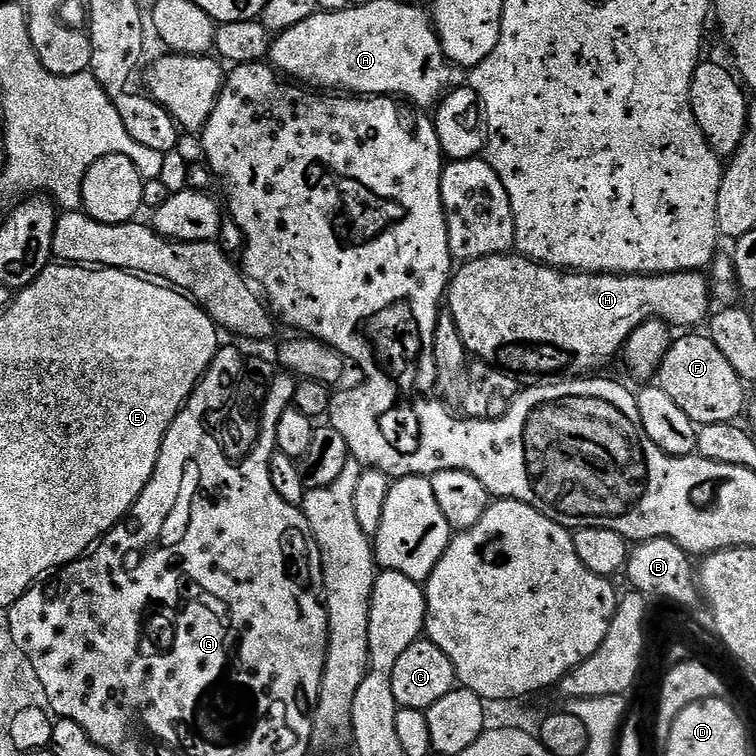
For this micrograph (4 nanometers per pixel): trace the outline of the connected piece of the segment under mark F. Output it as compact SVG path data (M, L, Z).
M696 334L681 335L684 336L681 340L680 337L673 339L666 358L662 358L660 363L658 387L670 394L670 398L674 398L674 402L678 402L682 410L686 410L692 423L697 426L739 421L746 408L745 381L740 379L734 366L726 362L722 350L714 346L711 335L692 335Z

